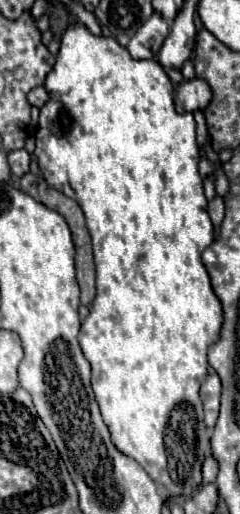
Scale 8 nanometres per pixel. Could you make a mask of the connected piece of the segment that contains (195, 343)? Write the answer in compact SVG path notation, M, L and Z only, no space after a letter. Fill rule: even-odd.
M75 22L65 28L61 38L61 48L57 52L57 62L53 70L47 74L45 90L49 94L47 104L41 108L39 128L37 128L37 148L35 156L39 158L39 168L49 186L57 188L65 196L77 200L81 206L87 228L93 240L93 256L95 256L95 270L97 270L97 294L91 304L89 316L81 322L79 344L85 358L91 364L93 376L91 386L95 398L101 408L103 422L109 426L113 444L129 458L137 460L147 474L157 482L163 484L173 496L187 494L191 496L199 482L201 482L201 464L205 458L205 450L209 448L207 430L203 424L203 404L199 398L201 380L207 376L207 350L213 342L217 342L217 332L221 330L221 302L211 290L209 274L201 262L201 252L213 242L213 224L207 214L207 198L203 194L203 178L197 172L199 162L199 146L195 140L195 120L191 112L177 112L173 102L173 82L165 74L163 66L157 60L135 60L131 58L129 50L121 46L115 38L109 36L95 36L89 28L81 22Z

